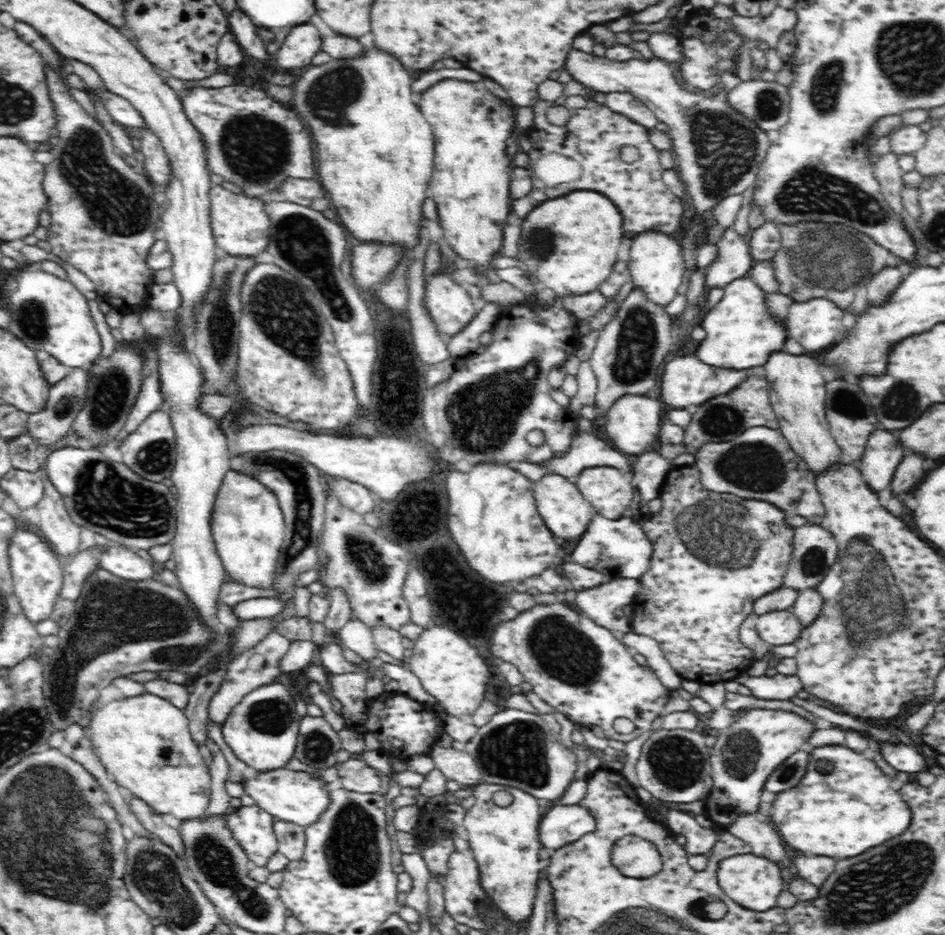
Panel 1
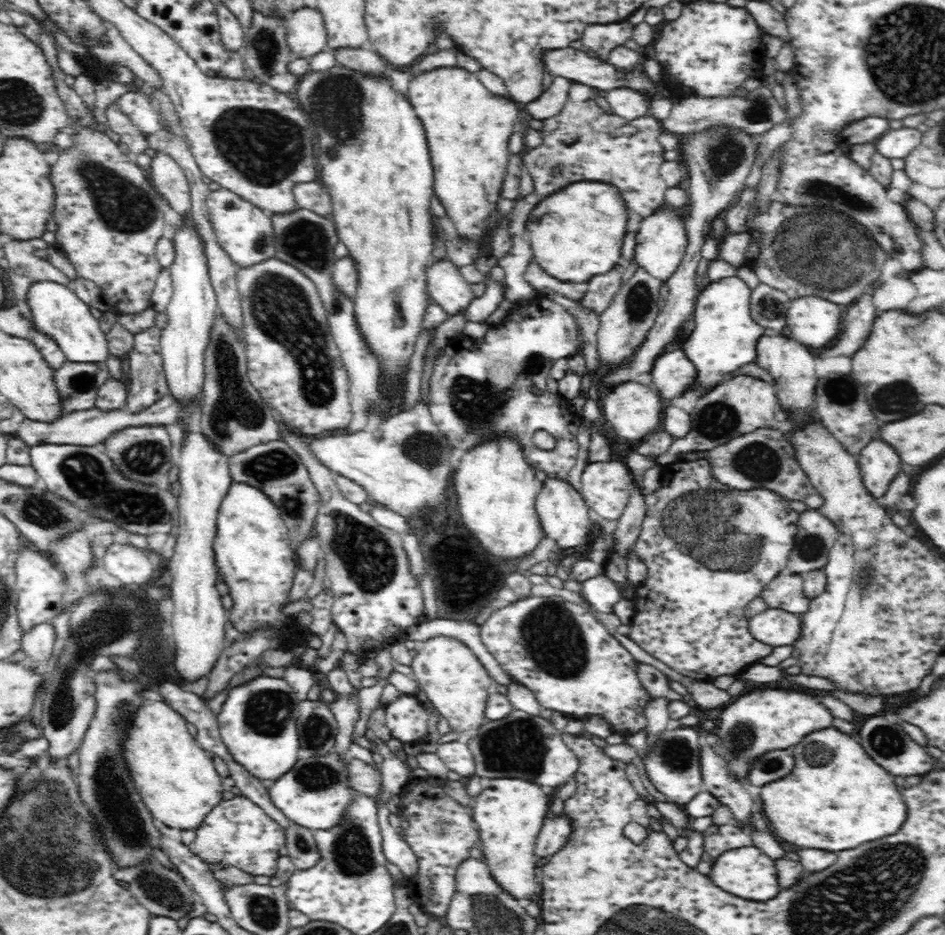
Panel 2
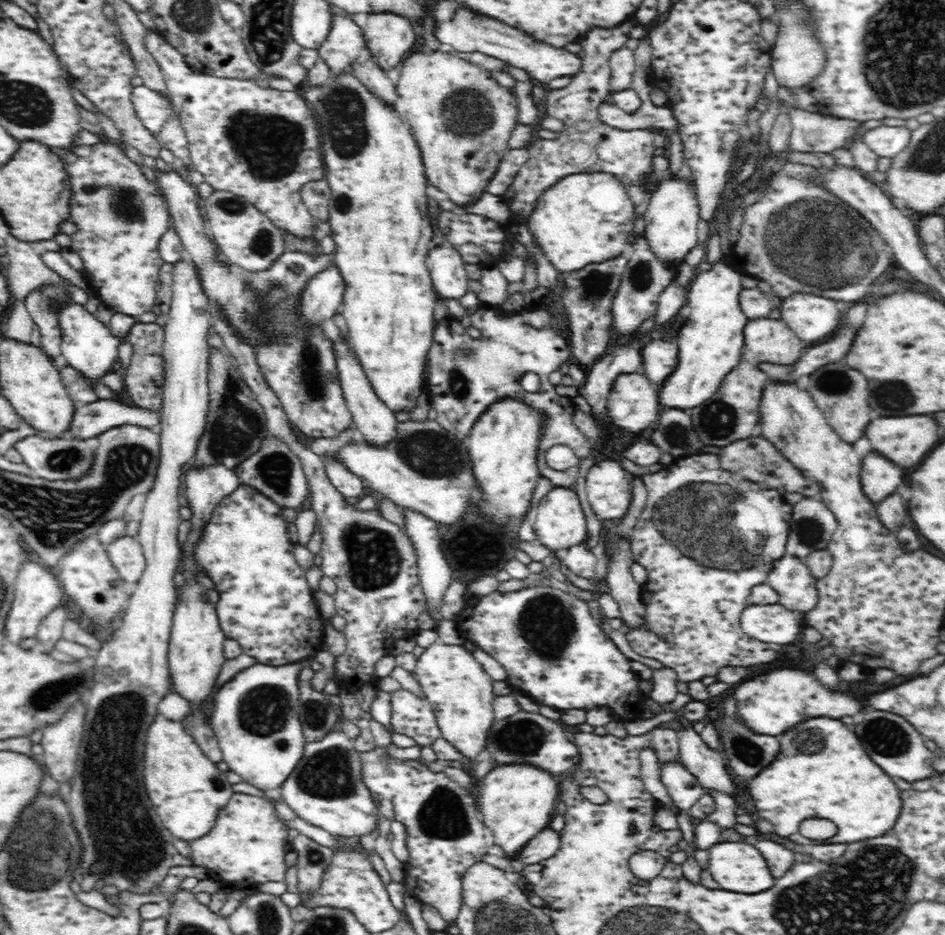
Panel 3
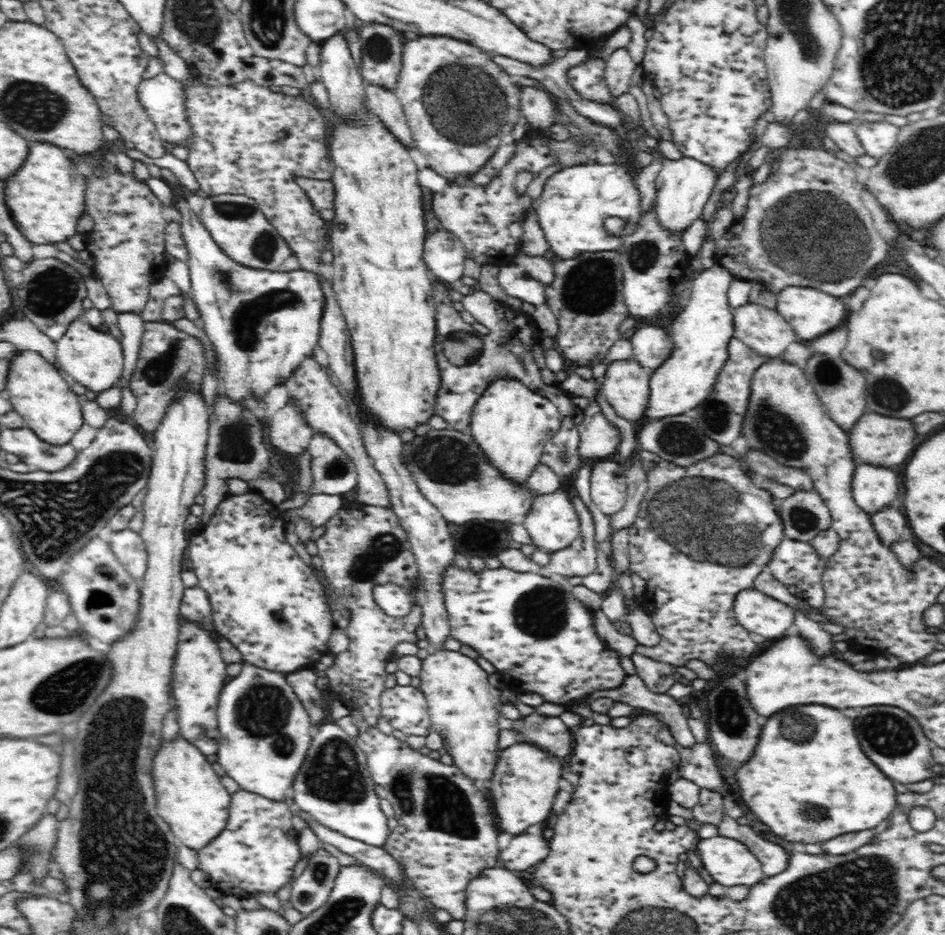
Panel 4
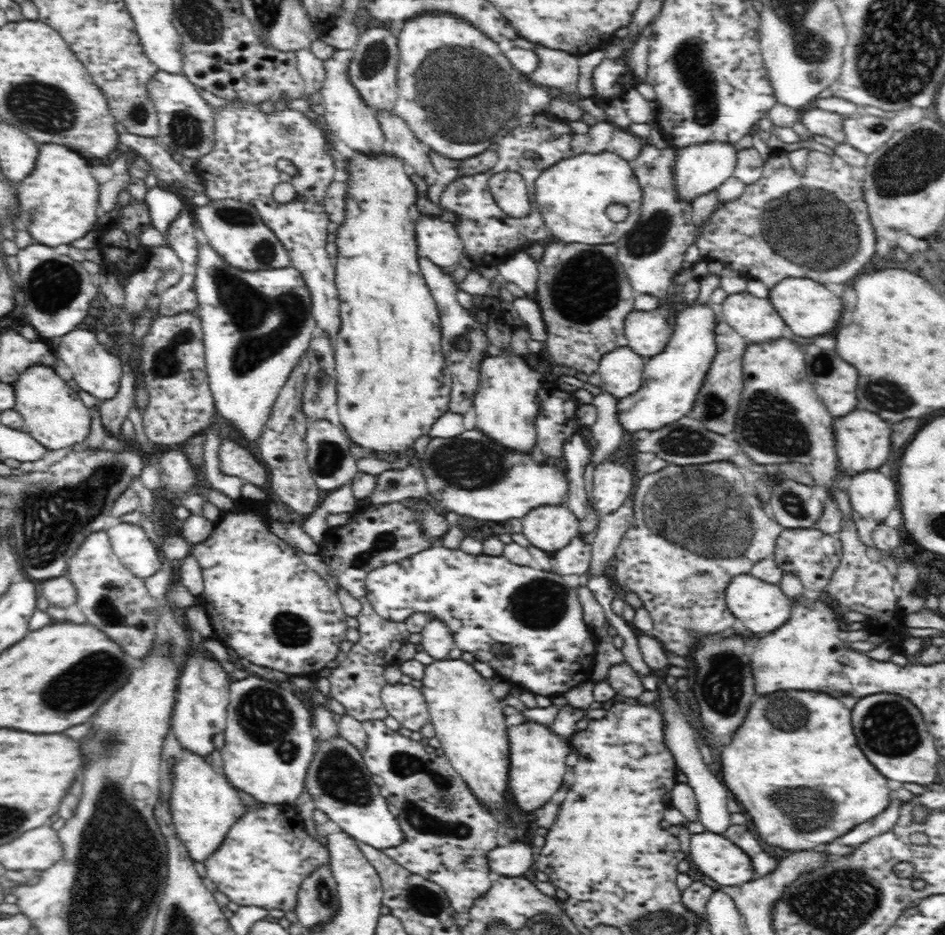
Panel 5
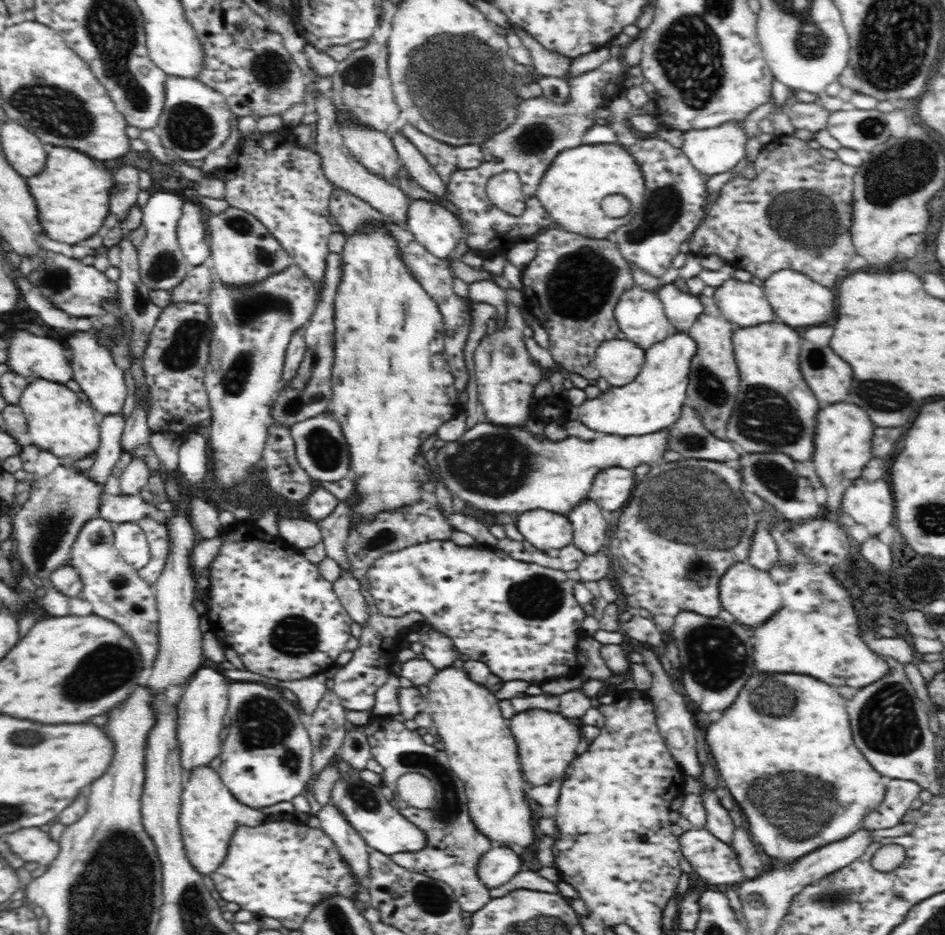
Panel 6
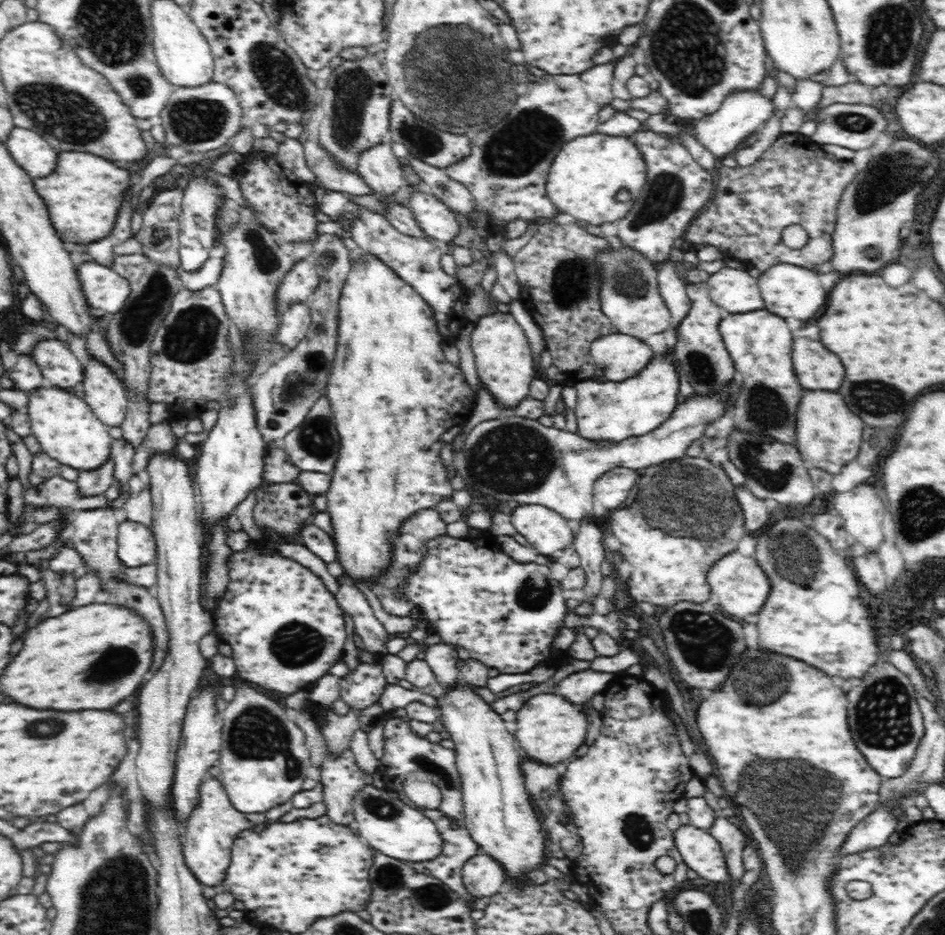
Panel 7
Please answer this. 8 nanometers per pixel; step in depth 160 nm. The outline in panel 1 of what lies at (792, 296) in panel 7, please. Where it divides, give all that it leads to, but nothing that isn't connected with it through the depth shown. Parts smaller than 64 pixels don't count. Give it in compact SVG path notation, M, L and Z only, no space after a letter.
M826 298L807 302L794 301L787 316L788 336L797 340L807 351L819 351L846 330L847 311Z

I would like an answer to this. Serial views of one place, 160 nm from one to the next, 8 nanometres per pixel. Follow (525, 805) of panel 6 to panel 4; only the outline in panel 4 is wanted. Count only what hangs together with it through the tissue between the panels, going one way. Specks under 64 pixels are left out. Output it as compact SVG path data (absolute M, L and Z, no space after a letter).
M438 650L421 662L419 689L426 697L432 728L442 737L443 751L450 754L453 764L473 781L488 781L494 774L499 756L501 703L492 697L488 673L476 660L460 652Z

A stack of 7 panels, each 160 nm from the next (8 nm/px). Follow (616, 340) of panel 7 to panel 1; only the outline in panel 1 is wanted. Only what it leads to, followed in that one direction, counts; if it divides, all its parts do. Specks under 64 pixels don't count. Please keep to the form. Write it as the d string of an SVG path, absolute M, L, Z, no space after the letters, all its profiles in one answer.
M626 394L618 398L612 404L612 407L608 408L602 422L604 423L604 434L608 434L608 438L612 438L616 449L628 452L628 454L640 455L646 452L657 440L657 434L663 421L662 400L648 396Z

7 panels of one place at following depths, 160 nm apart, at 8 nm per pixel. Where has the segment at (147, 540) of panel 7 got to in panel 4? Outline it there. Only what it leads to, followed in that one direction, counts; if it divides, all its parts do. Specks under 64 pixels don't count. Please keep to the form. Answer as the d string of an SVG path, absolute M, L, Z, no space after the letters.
M129 530L113 532L109 546L123 568L134 578L141 581L148 568L147 548L140 534Z

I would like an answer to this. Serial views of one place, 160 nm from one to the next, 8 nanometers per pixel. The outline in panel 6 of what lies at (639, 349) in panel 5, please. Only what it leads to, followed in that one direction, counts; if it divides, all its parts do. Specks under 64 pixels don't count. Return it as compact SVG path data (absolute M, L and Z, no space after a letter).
M634 284L620 297L614 318L626 340L646 350L671 334L671 324L656 289L645 290Z

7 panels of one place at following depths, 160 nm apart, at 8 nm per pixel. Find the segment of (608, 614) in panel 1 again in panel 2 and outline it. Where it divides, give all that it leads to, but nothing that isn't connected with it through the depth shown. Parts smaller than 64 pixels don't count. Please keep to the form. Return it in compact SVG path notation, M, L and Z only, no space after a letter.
M597 575L582 582L581 596L597 613L612 613L612 606L622 599L619 587L608 576Z

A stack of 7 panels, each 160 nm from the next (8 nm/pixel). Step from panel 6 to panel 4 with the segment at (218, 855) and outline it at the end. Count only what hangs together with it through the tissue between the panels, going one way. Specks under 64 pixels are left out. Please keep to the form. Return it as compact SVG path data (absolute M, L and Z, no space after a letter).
M164 738L153 760L157 813L169 824L179 845L198 852L226 828L231 794L220 783L206 755L186 738Z

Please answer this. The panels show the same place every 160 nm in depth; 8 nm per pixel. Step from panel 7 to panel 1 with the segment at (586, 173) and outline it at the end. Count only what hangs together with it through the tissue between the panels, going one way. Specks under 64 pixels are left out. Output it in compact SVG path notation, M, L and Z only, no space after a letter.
M576 190L545 200L528 213L521 226L517 258L540 287L552 288L558 297L598 291L618 263L623 216L601 192Z

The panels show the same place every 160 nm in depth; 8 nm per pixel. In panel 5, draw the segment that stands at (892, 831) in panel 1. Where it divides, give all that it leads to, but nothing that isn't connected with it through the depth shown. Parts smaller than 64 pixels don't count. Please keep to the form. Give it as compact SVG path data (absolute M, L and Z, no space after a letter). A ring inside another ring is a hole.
M780 691L773 695L757 695L738 728L732 730L732 736L726 738L731 738L730 743L724 745L720 753L722 780L732 793L731 797L738 800L750 814L752 824L764 842L790 852L808 851L819 844L838 840L858 824L881 814L890 804L892 796L888 779L866 760L856 744L850 724L850 710L832 696L822 696L822 692L814 692L814 696L810 696L810 692L790 692L790 696L780 696ZM812 830L816 836L814 840L818 842L810 842L808 832Z

